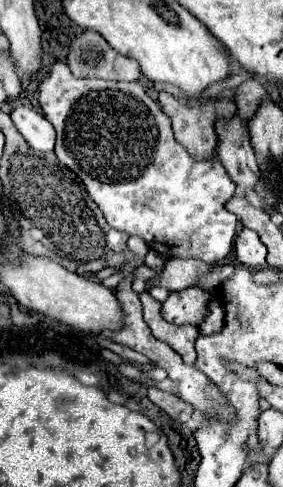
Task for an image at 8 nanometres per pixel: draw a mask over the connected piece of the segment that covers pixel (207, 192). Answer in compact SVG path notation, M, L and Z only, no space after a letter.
M62 59L56 61L42 79L38 101L44 117L56 129L56 157L82 179L110 227L142 237L150 249L164 257L194 257L206 263L218 263L230 253L238 219L224 209L224 203L234 195L236 183L232 183L216 155L192 159L192 155L184 151L174 139L168 115L164 115L160 105L146 95L140 83L88 77L76 79Z

